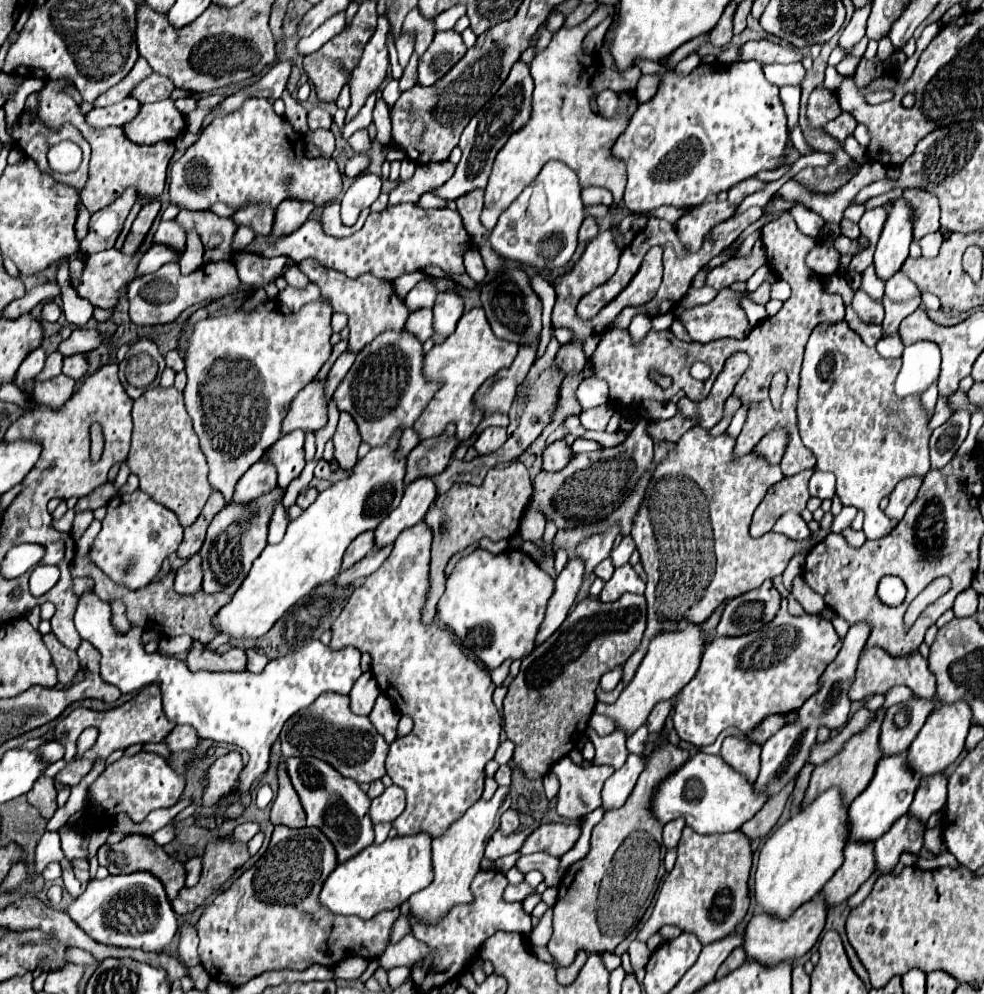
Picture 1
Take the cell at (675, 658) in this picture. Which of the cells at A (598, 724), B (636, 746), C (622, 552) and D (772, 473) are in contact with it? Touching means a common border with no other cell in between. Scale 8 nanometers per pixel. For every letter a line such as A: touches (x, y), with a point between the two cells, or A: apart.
A: touches (607, 717)
B: touches (635, 730)
C: apart
D: touches (650, 642)

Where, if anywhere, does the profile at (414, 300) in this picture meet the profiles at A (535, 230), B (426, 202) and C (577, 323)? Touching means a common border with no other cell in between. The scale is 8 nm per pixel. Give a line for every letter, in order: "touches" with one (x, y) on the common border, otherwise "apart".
A: apart
B: apart
C: apart

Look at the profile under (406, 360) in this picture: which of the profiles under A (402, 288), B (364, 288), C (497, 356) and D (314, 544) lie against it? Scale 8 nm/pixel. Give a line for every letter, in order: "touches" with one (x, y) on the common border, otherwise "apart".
A: apart
B: touches (376, 336)
C: touches (434, 393)
D: touches (389, 438)

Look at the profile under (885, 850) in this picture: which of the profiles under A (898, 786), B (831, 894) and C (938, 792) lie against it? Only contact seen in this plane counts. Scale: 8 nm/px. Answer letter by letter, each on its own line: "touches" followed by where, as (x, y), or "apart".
A: touches (891, 826)
B: touches (874, 855)
C: touches (915, 819)

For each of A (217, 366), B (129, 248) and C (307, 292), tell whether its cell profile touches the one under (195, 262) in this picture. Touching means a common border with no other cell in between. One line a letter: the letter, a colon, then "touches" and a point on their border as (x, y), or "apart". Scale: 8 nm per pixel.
A: apart
B: apart
C: apart

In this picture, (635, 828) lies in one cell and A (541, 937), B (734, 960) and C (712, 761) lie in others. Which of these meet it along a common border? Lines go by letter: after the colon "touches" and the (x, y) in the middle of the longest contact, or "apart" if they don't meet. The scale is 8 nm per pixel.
A: touches (551, 925)
B: apart
C: touches (655, 790)

